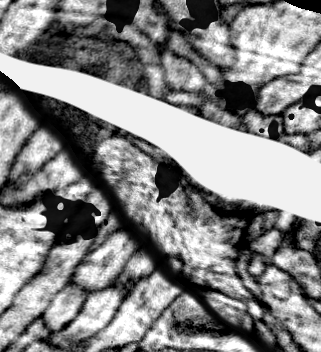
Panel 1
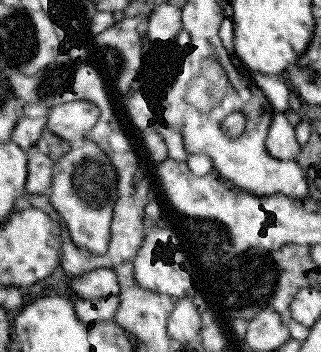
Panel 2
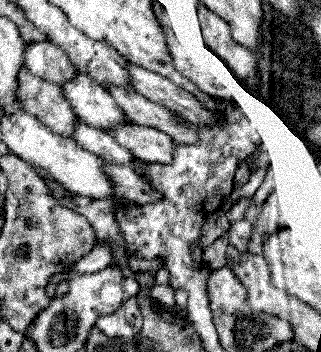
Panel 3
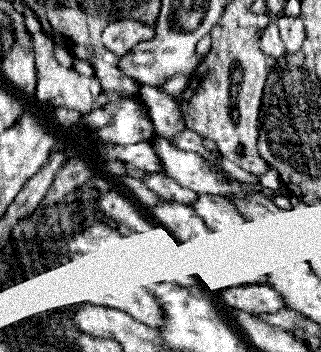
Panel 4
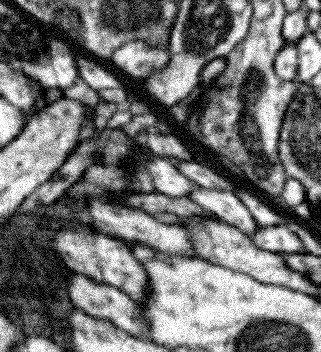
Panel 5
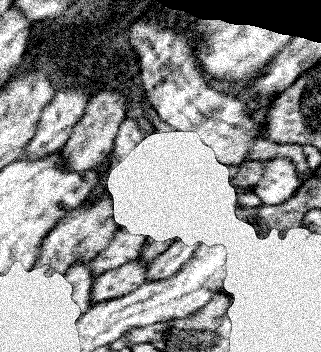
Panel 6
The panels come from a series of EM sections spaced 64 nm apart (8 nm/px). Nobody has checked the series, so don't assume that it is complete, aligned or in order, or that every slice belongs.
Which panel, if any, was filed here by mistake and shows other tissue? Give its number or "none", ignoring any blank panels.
2

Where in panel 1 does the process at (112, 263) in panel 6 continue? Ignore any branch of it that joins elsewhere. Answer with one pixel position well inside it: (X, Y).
(100, 268)

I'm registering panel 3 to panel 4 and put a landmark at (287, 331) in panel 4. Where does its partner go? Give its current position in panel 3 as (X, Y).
(42, 23)

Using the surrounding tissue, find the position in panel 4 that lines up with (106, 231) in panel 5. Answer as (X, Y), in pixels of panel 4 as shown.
(94, 213)

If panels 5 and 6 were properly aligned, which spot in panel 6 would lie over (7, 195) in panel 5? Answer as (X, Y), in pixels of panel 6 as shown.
(148, 74)

